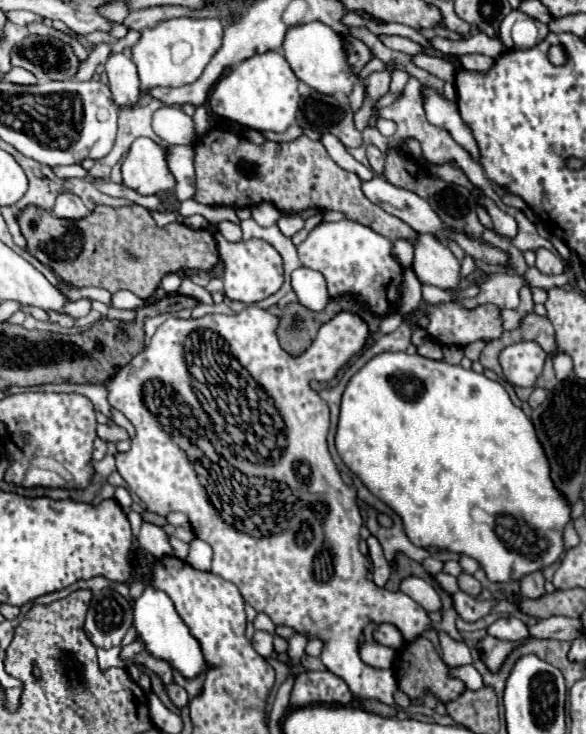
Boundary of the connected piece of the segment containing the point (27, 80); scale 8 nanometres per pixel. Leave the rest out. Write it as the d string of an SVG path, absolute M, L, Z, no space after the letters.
M14 67L6 77L4 81L10 81L10 83L18 83L18 85L30 85L32 81L36 81L36 77L28 71L28 69L22 69L22 67Z

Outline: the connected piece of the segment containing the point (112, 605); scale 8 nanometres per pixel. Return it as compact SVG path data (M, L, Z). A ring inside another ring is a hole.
M106 587L92 597L84 631L94 647L110 649L120 645L130 627L132 605L114 587Z

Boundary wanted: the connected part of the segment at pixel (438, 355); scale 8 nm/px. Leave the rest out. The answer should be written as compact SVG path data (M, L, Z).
M428 341L428 343L418 347L418 355L428 357L428 359L442 359L442 347L434 341Z

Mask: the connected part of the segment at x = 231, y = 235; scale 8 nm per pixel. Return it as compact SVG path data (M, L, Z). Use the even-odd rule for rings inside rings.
M222 221L218 225L218 231L228 239L228 241L240 241L242 239L242 229L238 223L232 223L232 221Z

